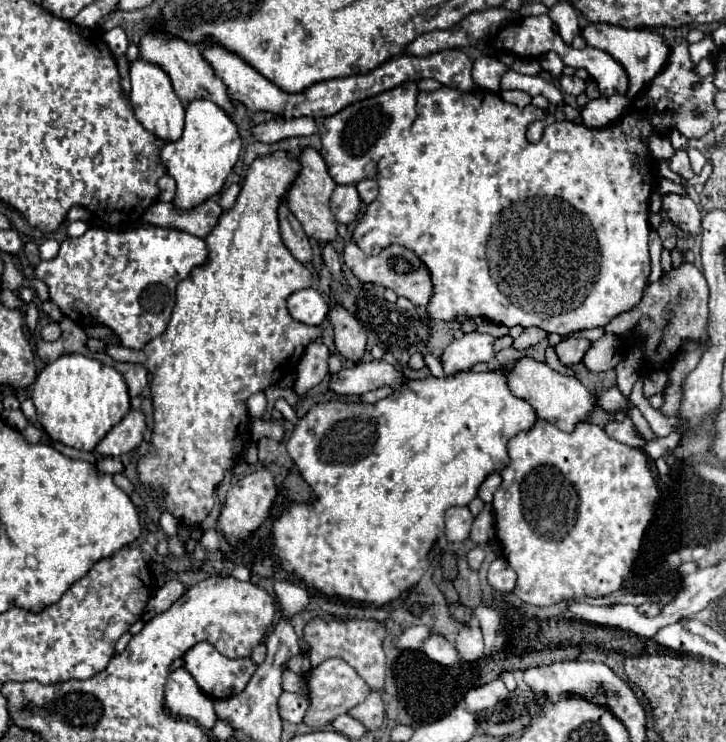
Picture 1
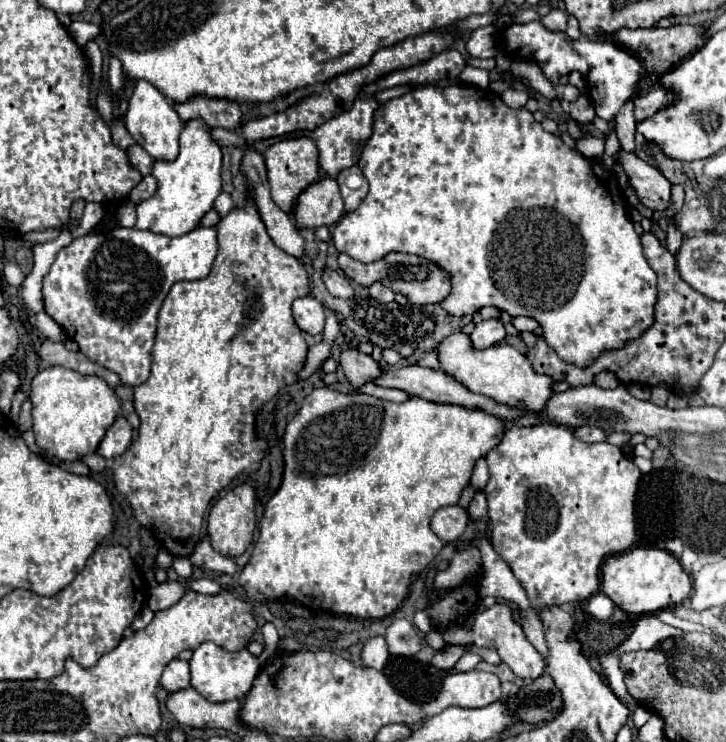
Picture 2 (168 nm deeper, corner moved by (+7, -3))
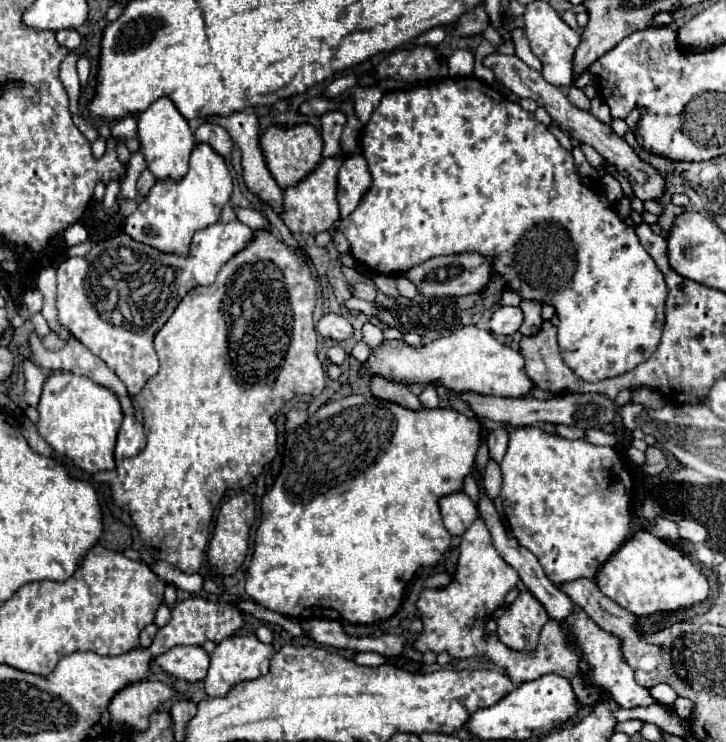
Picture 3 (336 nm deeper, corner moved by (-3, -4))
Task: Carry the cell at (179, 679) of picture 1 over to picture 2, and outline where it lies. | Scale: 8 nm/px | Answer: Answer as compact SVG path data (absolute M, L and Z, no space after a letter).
M172 660L172 662L166 666L160 684L162 684L162 688L164 688L168 694L188 688L188 686L190 686L188 662L184 662L184 660Z

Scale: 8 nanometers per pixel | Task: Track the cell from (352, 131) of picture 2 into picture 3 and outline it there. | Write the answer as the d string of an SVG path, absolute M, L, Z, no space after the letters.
M334 109L330 113L322 115L322 141L324 141L324 149L322 155L324 157L342 157L342 149L340 149L340 133L346 125L346 115L340 109Z

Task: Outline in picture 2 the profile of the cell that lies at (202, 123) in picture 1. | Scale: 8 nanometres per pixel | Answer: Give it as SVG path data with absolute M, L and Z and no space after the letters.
M188 120L180 134L180 154L176 160L156 160L152 176L158 180L158 190L152 198L138 204L138 230L150 230L164 236L182 236L194 230L200 218L212 208L216 196L222 192L222 148L212 140L210 128L204 120Z

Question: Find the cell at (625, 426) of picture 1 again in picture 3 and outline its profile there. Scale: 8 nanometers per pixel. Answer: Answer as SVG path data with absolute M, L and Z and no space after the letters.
M556 425L556 435L566 437L566 439L576 439L576 437L582 439L584 431L578 427L572 427L572 425Z

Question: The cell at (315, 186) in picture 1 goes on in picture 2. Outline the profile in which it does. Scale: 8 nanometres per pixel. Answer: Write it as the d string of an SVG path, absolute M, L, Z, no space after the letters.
M302 136L302 138L290 138L290 140L280 140L272 144L266 154L266 168L268 168L268 180L270 180L270 190L272 190L272 200L278 204L280 210L286 214L292 214L296 200L300 192L304 192L308 186L316 184L320 180L320 166L318 166L318 148L316 144Z

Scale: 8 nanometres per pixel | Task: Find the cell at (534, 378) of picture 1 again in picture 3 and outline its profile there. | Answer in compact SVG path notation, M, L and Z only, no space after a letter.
M466 325L448 337L440 337L426 345L414 347L404 339L388 341L372 349L368 361L360 367L360 375L380 375L388 381L400 385L442 385L454 393L478 393L478 395L500 395L500 397L526 397L530 395L532 381L524 371L524 357L502 345L490 331L478 329L476 325Z

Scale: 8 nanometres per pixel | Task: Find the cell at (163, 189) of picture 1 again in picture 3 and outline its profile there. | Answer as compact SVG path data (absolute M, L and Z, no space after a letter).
M144 169L144 171L140 173L140 177L138 177L138 195L140 195L140 197L146 197L146 193L152 189L154 183L156 183L154 175L152 175L148 169Z

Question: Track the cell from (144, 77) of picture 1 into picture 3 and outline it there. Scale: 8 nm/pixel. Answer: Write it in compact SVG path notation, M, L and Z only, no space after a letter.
M168 97L154 101L144 113L138 115L138 139L146 165L158 181L166 177L170 177L172 181L180 181L186 175L188 159L194 149L194 133L190 131L188 121L180 115L180 111Z

